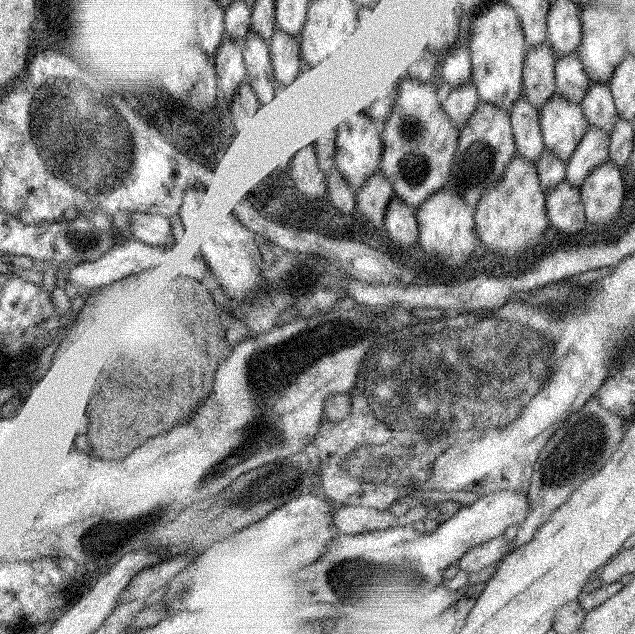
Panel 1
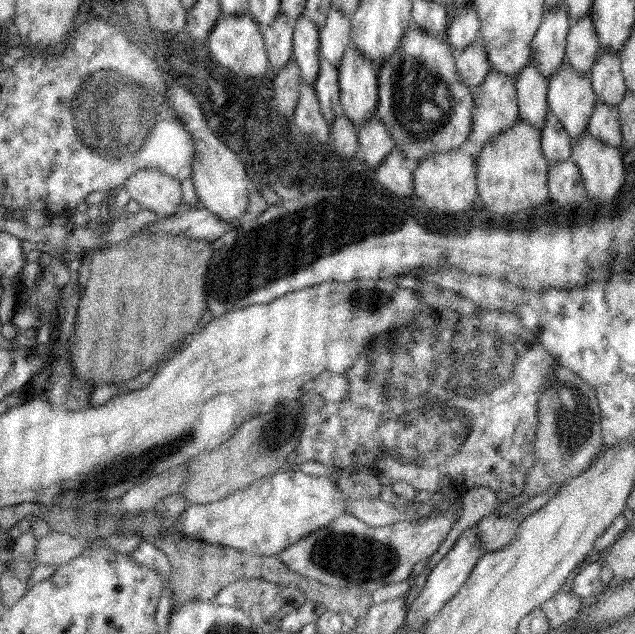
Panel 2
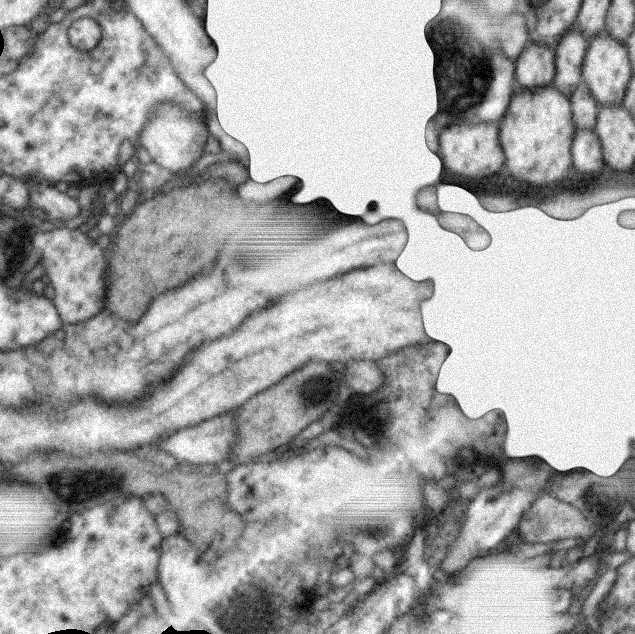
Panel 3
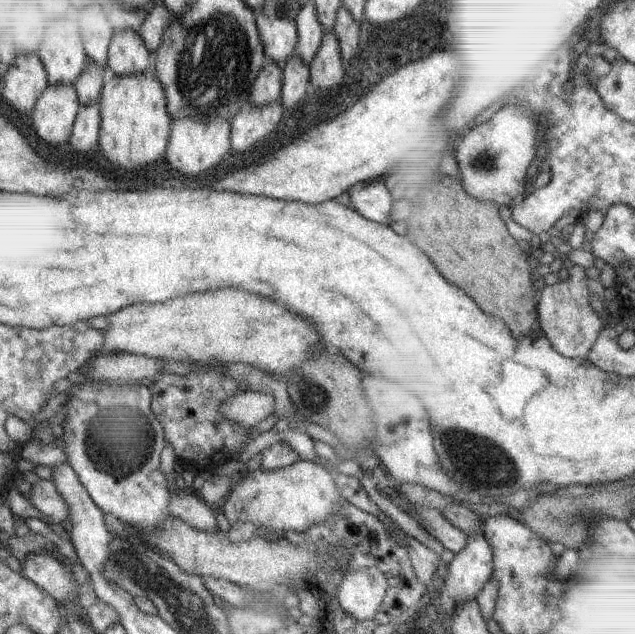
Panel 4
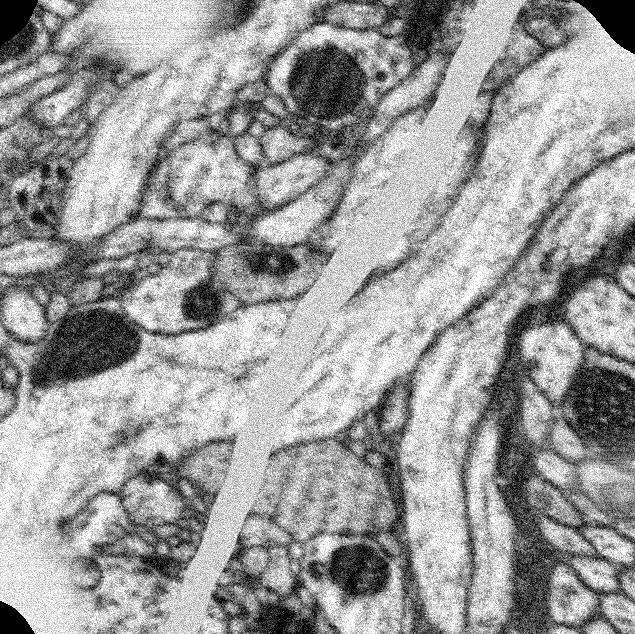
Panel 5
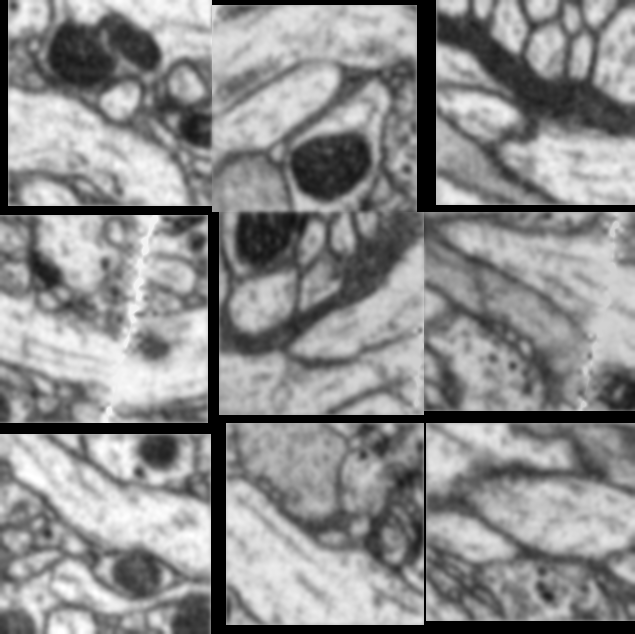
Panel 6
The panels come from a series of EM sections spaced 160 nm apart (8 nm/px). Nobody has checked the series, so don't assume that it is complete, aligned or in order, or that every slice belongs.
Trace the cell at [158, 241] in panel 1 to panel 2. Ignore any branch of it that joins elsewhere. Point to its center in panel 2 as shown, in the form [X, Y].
[152, 190]

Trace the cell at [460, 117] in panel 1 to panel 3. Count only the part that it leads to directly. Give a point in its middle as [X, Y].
[512, 31]

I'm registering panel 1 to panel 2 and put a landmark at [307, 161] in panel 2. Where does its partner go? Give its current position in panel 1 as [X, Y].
[305, 191]

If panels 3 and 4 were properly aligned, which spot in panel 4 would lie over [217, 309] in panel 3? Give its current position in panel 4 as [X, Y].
[435, 338]

